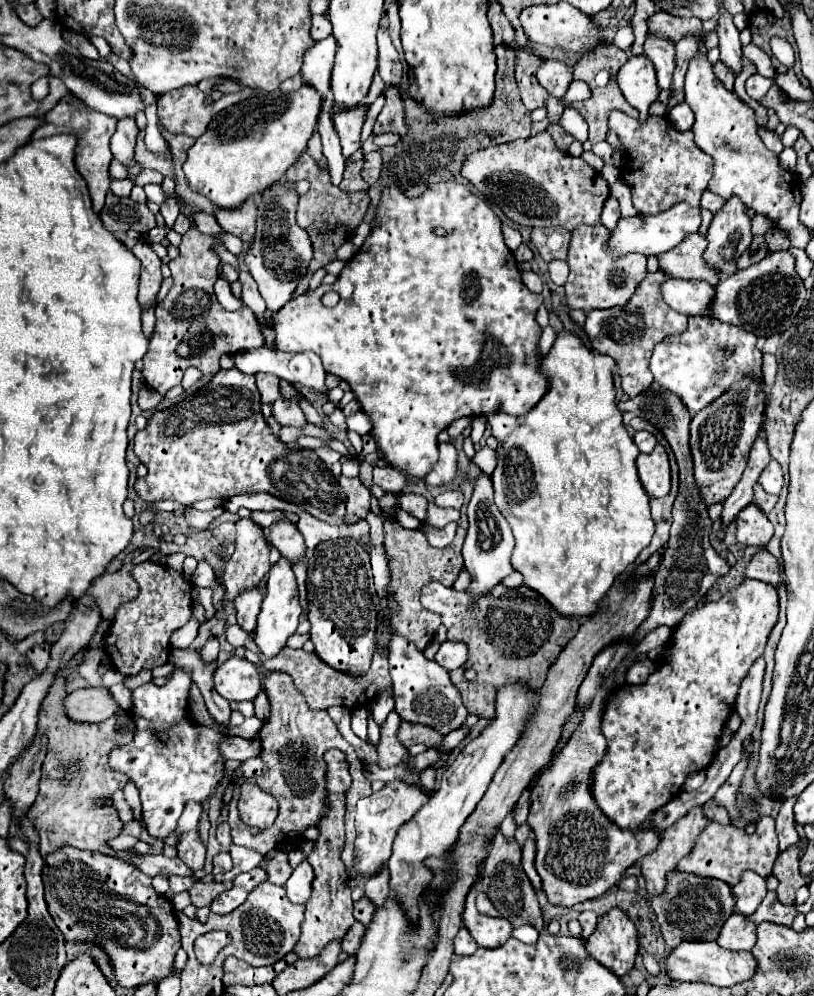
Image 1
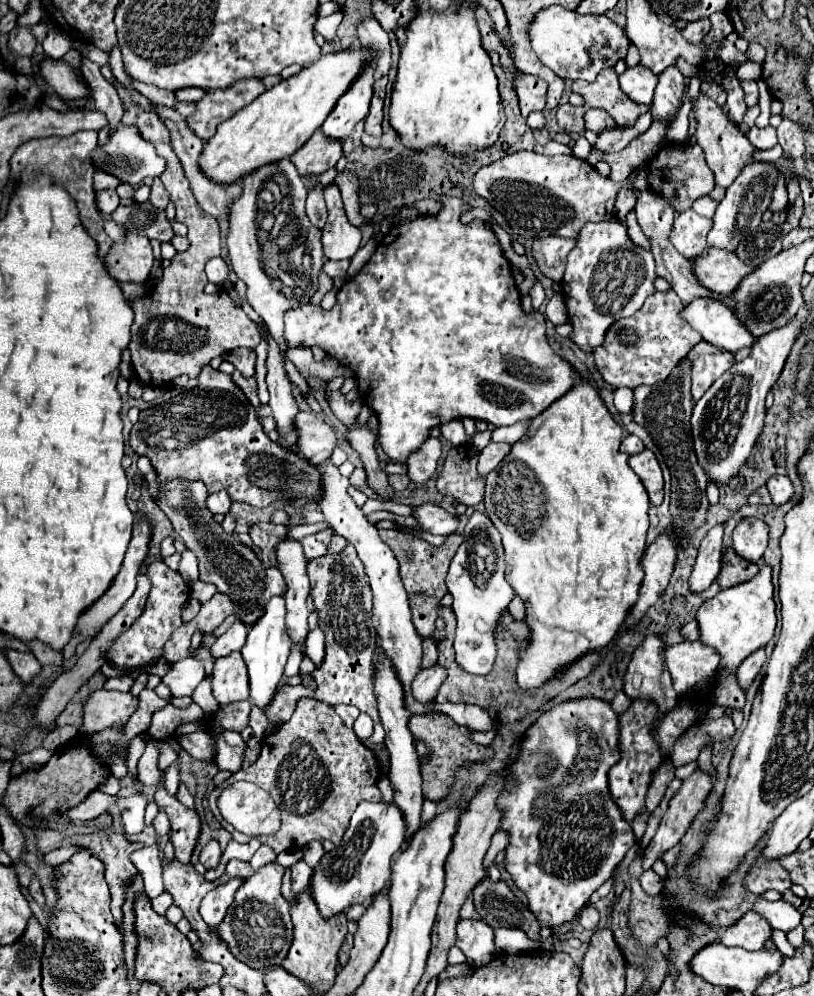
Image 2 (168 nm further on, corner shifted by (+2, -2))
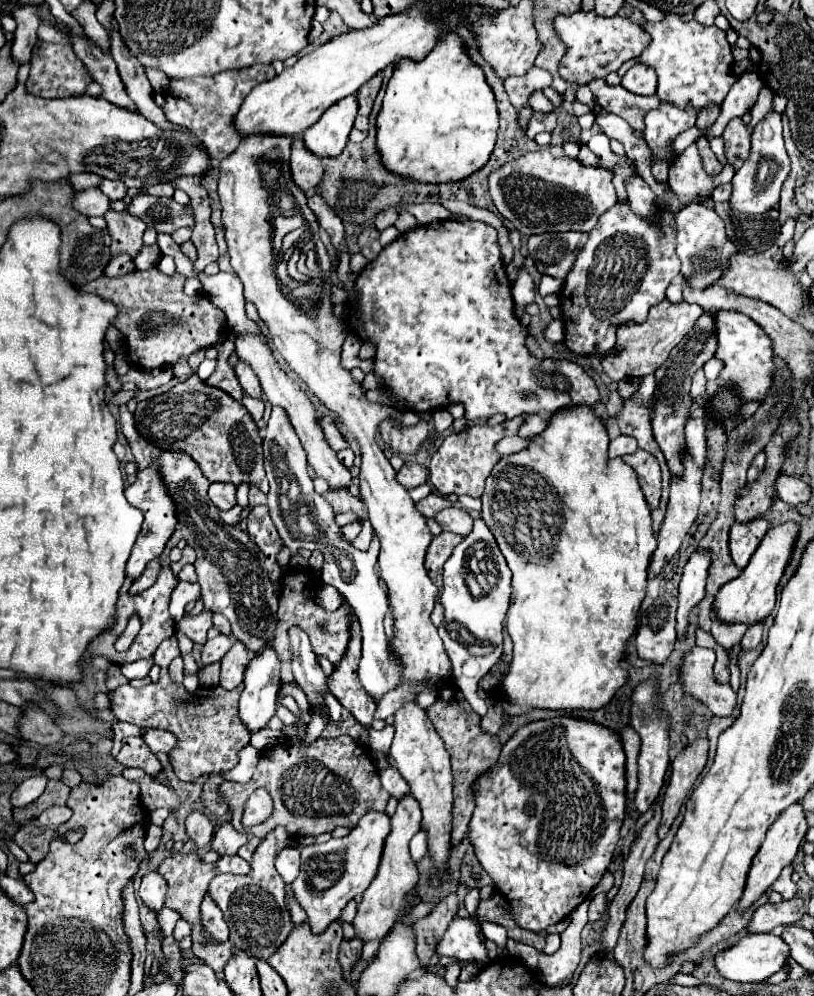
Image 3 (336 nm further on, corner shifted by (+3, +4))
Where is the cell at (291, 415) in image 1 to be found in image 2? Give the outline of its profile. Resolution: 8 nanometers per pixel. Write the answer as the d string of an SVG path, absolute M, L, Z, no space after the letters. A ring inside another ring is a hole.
M299 411L293 427L297 429L297 451L309 459L313 465L321 465L325 459L331 457L333 451L329 451L331 445L327 445L325 441L333 441L333 449L335 449L335 433L331 429L331 425L327 425L317 413L313 411Z

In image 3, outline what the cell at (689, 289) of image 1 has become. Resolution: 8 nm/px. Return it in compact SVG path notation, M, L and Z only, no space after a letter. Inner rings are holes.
M716 311L716 329L718 329L716 359L724 363L718 375L718 385L734 389L736 397L742 403L748 403L748 401L764 403L776 375L772 339L768 339L762 327L756 325L750 317L736 311Z

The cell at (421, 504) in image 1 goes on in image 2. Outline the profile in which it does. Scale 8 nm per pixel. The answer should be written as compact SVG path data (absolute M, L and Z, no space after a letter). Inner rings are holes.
M423 503L419 507L413 507L413 517L417 519L417 523L421 525L423 531L429 531L433 535L451 535L455 533L459 521L455 515L447 513L443 507L439 505L431 505L431 503Z

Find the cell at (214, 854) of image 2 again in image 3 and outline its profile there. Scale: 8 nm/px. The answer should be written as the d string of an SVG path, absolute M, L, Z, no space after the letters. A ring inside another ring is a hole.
M194 809L186 817L186 833L196 843L196 849L204 849L210 843L210 839L212 839L214 827L212 827L210 819L206 817L206 813Z

